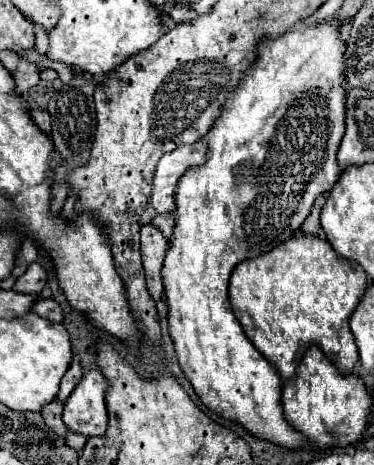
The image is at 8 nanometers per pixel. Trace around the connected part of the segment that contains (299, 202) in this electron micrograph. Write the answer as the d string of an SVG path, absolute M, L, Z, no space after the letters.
M304 21L296 23L288 33L284 33L278 39L264 39L258 47L258 59L256 63L248 69L248 73L240 79L238 87L232 91L232 95L228 97L222 115L218 117L218 121L214 123L214 127L208 131L208 135L204 137L208 143L208 153L206 153L206 163L198 169L190 169L186 171L186 175L182 175L178 191L176 191L176 227L174 227L174 239L170 241L170 249L166 253L166 261L164 261L164 269L162 269L162 279L164 279L164 291L166 291L166 303L168 303L168 321L170 321L170 335L176 347L176 355L180 361L180 367L186 375L186 379L192 383L196 395L200 397L200 401L214 413L218 413L224 419L236 421L240 423L250 435L266 439L270 443L282 445L286 449L306 449L308 439L304 435L300 435L300 431L294 431L294 427L290 427L290 423L286 423L284 413L282 413L282 377L278 375L278 371L270 365L270 361L248 341L248 337L244 335L238 319L234 317L230 299L228 299L228 279L232 269L236 267L238 261L244 261L248 257L258 257L270 249L276 247L276 243L284 243L286 239L290 239L300 225L304 223L304 219L310 215L310 209L314 205L314 199L318 195L328 193L334 183L338 181L340 175L340 167L336 161L336 151L340 145L340 139L344 135L344 99L346 99L346 91L342 87L344 83L344 41L342 41L342 31L340 27L334 27L334 21L326 21L320 25L310 25L306 27Z

